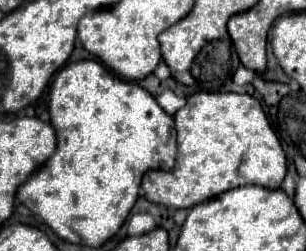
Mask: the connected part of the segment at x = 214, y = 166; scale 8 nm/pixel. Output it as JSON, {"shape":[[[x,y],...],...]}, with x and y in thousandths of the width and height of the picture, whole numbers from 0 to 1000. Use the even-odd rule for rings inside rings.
{"shape":[[[647,363],[572,458],[585,649],[565,689],[487,681],[467,713],[493,809],[565,833],[624,833],[781,737],[918,753],[938,697],[938,633],[912,550],[840,394],[801,371]]]}

